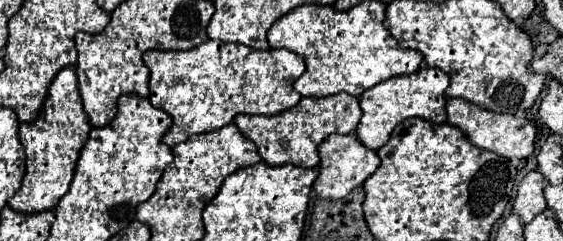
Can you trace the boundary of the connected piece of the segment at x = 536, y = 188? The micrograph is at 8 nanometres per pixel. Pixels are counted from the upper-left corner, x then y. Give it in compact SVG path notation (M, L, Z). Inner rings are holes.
M537 169L529 171L519 183L513 209L523 223L533 221L539 213L545 211L547 201L543 197L543 183L545 183L545 177Z

